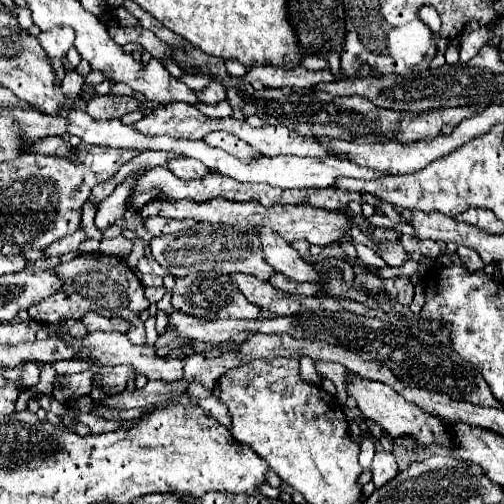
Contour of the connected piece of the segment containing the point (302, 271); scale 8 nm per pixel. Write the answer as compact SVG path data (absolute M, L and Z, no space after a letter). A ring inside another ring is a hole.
M264 231L258 237L262 243L266 263L270 263L278 273L282 273L294 281L308 281L308 283L326 281L326 277L322 273L318 273L310 263L306 263L298 255L298 251L288 241L284 241L280 235L276 237L276 233L272 233L272 231L268 231L268 233Z

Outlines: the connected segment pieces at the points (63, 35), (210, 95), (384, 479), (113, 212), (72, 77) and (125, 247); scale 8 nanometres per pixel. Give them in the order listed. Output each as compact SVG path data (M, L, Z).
M56 27L50 31L44 31L38 35L38 41L42 45L42 49L48 53L48 57L64 57L66 51L72 47L74 41L74 33L68 27Z
M212 81L202 91L196 91L196 95L200 97L202 103L208 103L208 105L214 105L214 103L220 103L226 99L226 91L220 81Z
M378 451L374 461L372 461L372 473L374 473L374 485L380 489L382 485L386 485L388 481L392 481L398 475L398 465L392 453L386 451Z
M138 169L134 175L124 179L114 189L114 193L110 197L100 201L100 209L96 211L96 227L98 229L106 229L108 225L112 225L116 219L120 219L124 215L126 199L128 199L128 189L132 189L132 181L136 181L136 177L140 177L140 173L144 173L144 169Z
M66 71L66 77L62 81L62 89L64 89L64 93L68 93L68 97L80 97L82 83L84 83L82 75L78 75L76 71Z
M118 235L114 239L102 239L100 241L100 253L106 253L106 255L118 255L118 257L128 257L132 253L134 245L128 237L124 235Z

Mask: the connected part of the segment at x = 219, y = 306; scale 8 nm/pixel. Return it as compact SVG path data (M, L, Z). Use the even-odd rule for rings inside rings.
M206 271L206 273L190 273L186 277L178 277L176 285L172 289L172 309L192 315L192 317L202 317L202 319L258 319L260 317L260 307L252 305L246 301L232 285L230 275L216 273L216 271Z

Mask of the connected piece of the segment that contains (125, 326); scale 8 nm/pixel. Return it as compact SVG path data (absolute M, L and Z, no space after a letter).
M86 313L80 321L86 325L88 333L92 333L92 331L106 331L106 333L120 331L120 333L128 333L128 329L130 329L130 323L128 321L122 321L118 317L106 319L106 317L98 315L98 313Z

